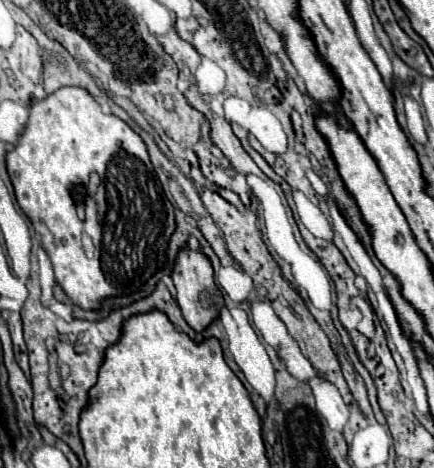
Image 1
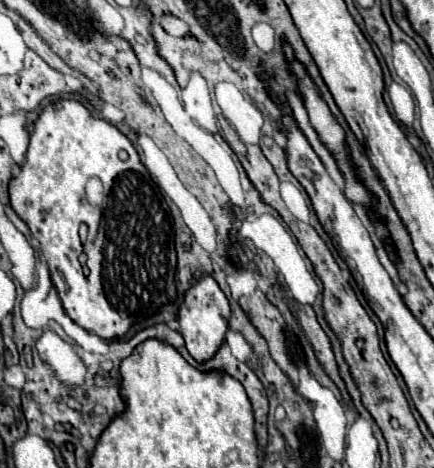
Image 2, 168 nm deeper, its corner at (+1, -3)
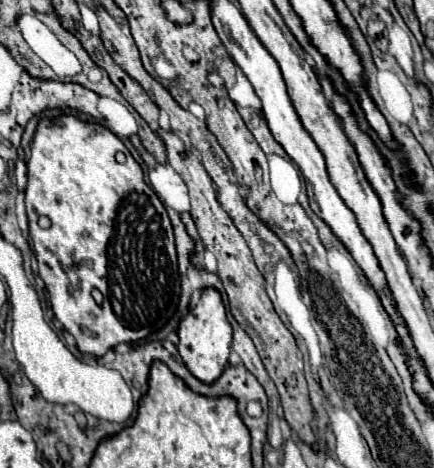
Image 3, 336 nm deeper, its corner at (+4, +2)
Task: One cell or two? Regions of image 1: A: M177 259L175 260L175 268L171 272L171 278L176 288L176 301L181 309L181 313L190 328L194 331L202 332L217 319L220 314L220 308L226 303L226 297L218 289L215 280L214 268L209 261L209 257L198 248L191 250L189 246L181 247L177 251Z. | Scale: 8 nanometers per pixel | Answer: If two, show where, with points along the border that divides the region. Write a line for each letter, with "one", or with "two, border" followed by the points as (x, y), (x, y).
A: one

